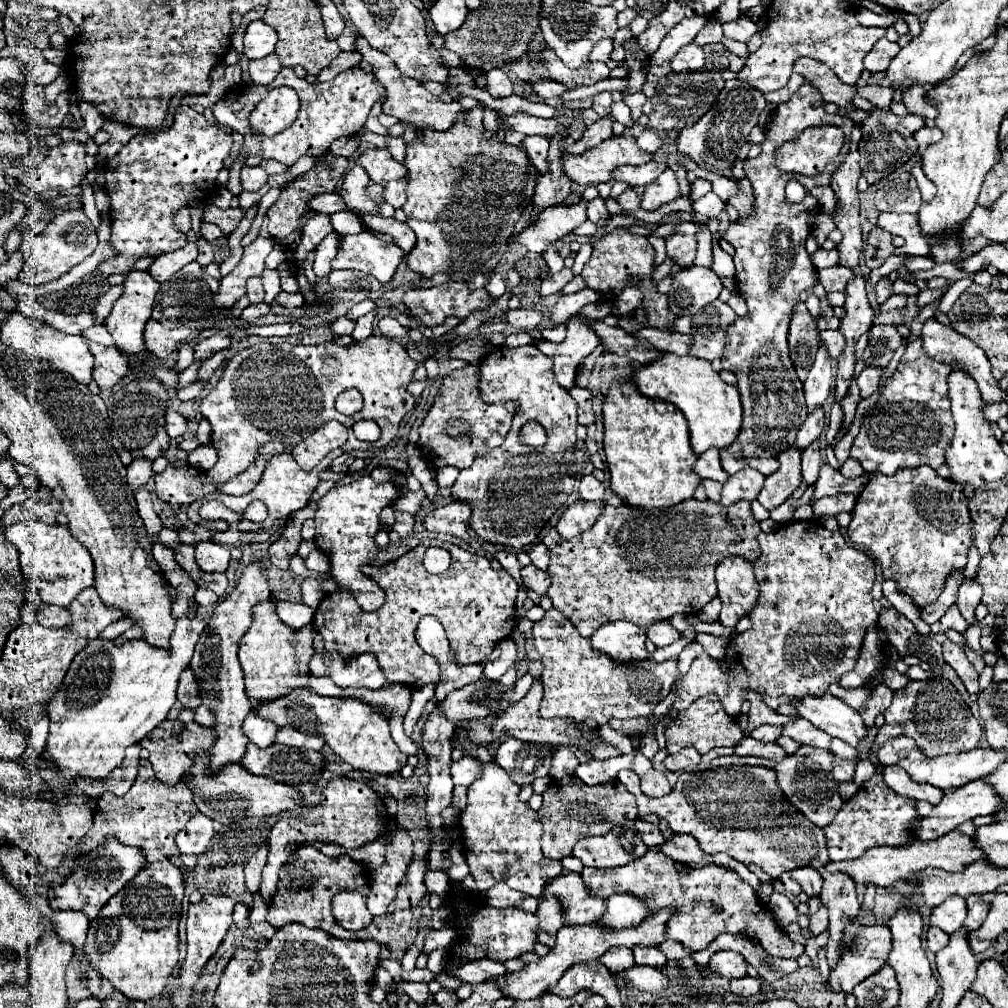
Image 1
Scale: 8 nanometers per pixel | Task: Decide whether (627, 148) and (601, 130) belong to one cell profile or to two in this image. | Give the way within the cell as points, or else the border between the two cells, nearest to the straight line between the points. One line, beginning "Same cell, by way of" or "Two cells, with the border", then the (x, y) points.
Two cells, with the border (567, 151), (568, 154), (573, 155), (583, 154), (613, 135)

